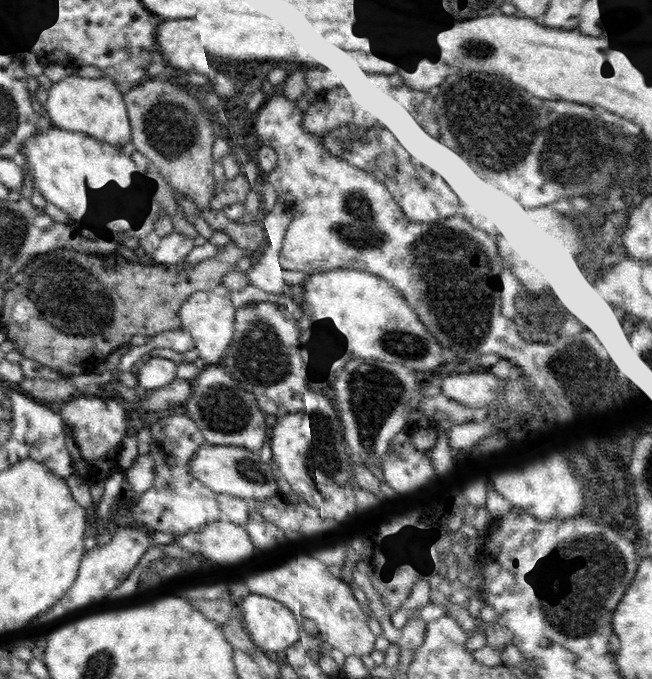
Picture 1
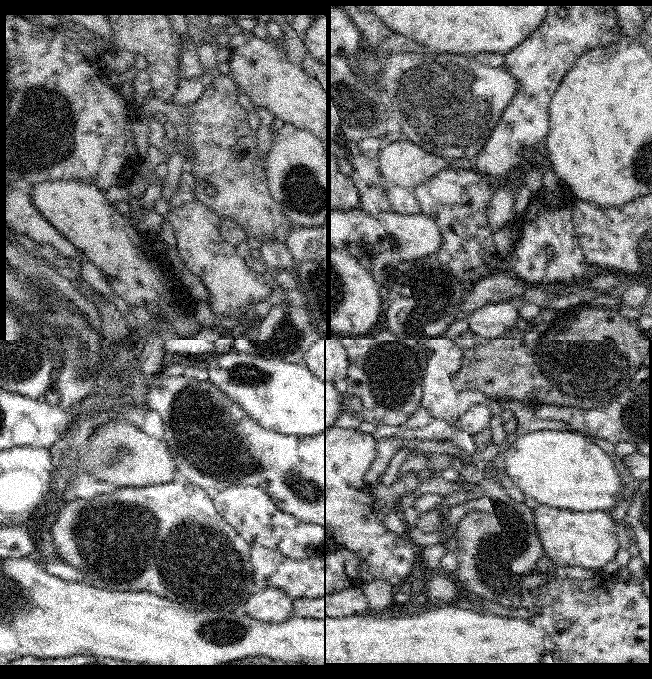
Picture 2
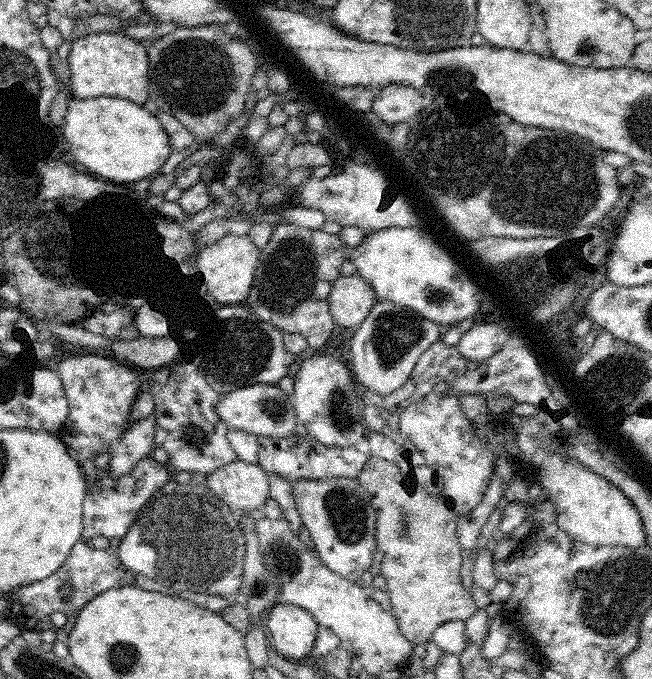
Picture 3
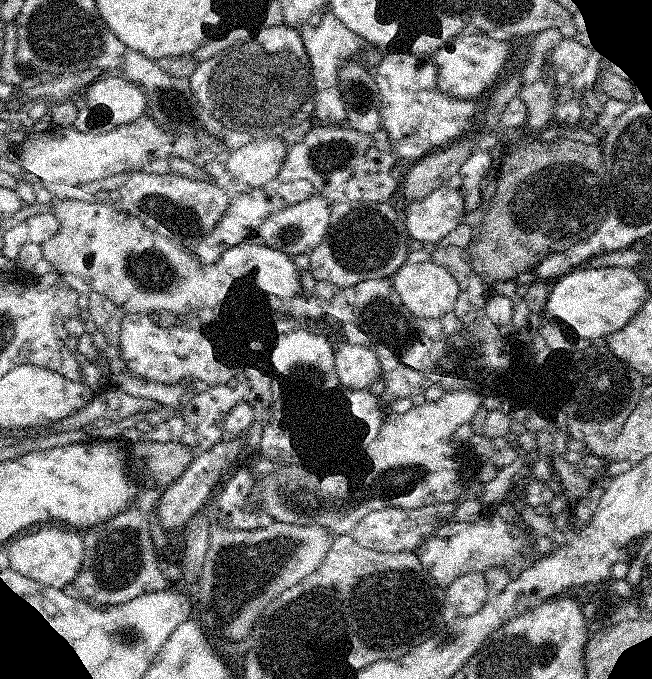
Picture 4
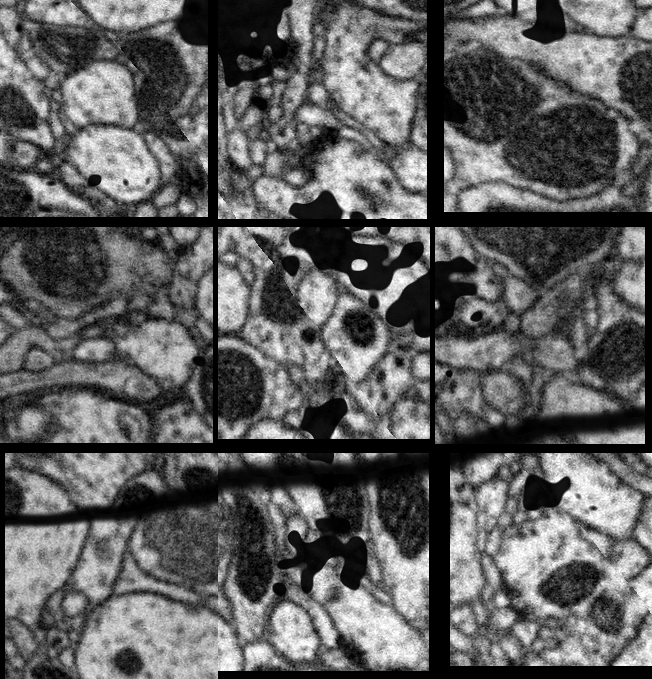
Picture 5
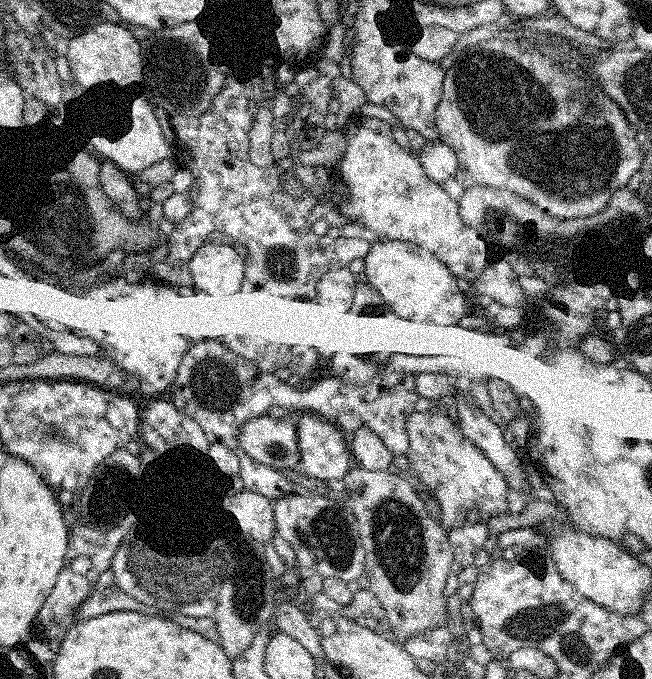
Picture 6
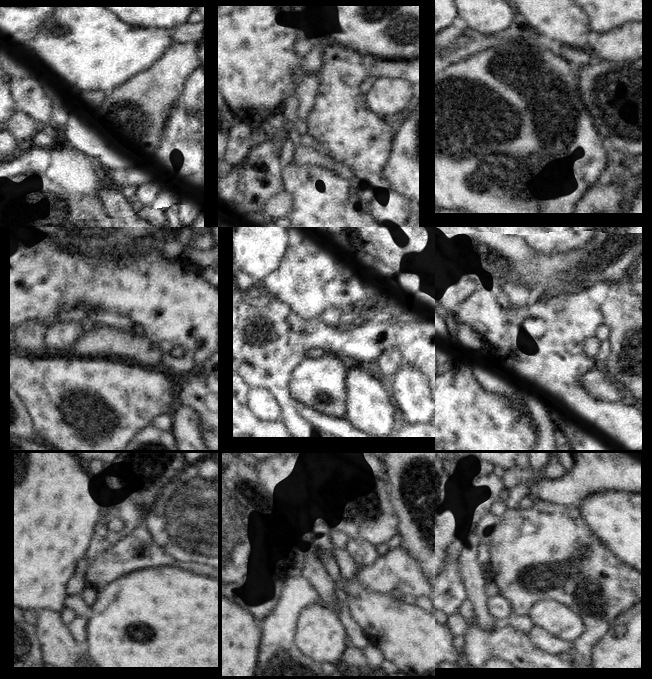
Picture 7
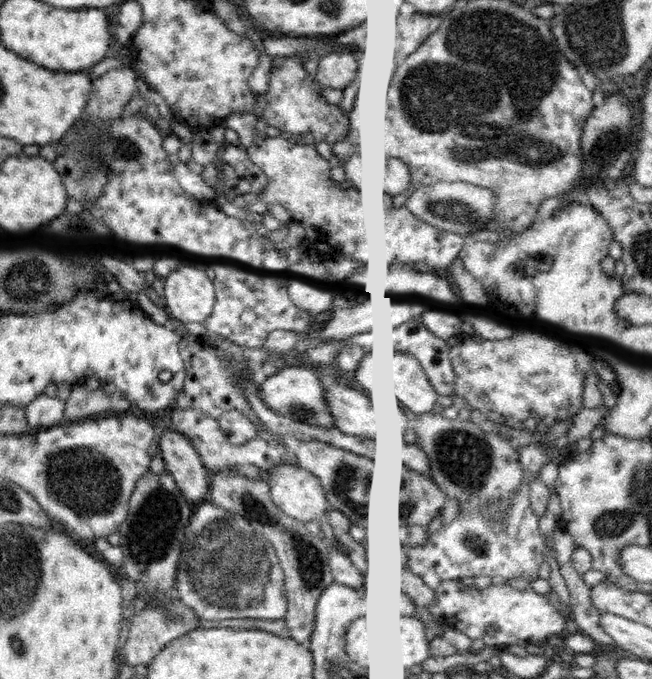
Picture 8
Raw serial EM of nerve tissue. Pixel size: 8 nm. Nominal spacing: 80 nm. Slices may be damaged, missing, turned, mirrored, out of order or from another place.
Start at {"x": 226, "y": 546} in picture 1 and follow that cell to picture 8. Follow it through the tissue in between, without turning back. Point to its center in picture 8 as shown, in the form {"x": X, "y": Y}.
{"x": 296, "y": 493}

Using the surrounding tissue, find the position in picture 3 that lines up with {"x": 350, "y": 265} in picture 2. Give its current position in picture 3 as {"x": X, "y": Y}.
{"x": 312, "y": 425}

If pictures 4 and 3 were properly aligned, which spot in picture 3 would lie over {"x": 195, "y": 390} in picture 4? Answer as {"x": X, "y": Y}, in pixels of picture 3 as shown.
{"x": 474, "y": 405}

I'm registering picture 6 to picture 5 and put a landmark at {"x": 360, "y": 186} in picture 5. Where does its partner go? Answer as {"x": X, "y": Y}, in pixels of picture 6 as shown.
{"x": 384, "y": 177}

